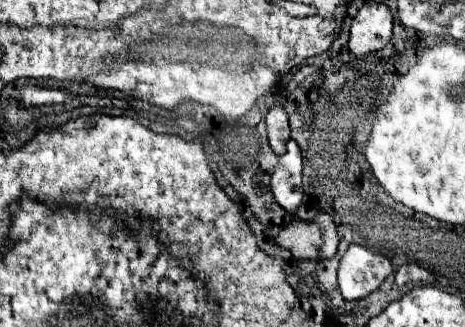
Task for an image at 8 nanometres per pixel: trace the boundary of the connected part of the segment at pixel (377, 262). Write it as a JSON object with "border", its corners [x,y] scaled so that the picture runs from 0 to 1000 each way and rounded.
{"border":[[[759,743],[729,804],[733,902],[746,920],[776,914],[815,884],[837,835],[845,835],[845,810],[828,780]]]}

